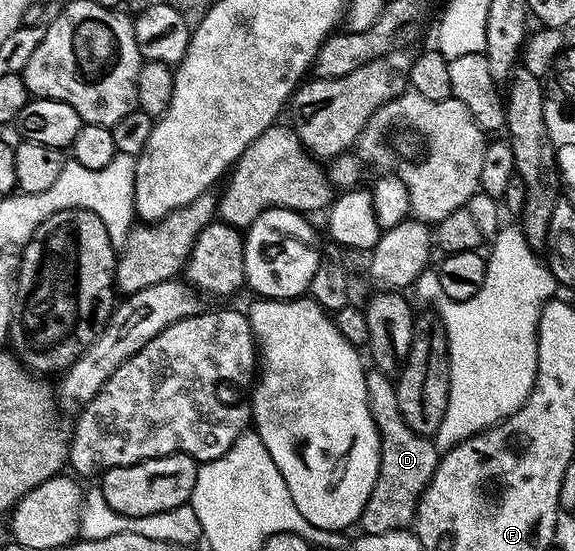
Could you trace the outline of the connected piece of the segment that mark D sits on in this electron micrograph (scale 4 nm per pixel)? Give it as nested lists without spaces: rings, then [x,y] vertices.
[[[375,369],[369,370],[366,386],[370,396],[370,410],[374,412],[374,419],[378,423],[382,454],[378,478],[360,518],[360,529],[362,533],[410,529],[415,524],[422,494],[430,486],[430,480],[438,466],[440,450],[429,436],[416,434],[405,425],[399,412],[395,384],[387,374]]]

